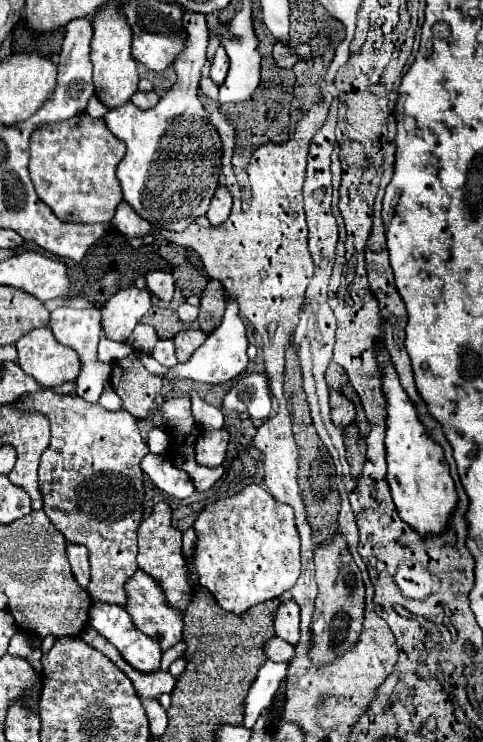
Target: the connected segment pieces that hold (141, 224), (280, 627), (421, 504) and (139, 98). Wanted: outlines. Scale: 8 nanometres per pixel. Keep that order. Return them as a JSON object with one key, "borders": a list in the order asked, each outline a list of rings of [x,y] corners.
{"borders":[[[[127,203],[117,205],[117,211],[115,211],[115,217],[111,223],[125,237],[139,237],[141,239],[151,233],[151,225],[145,219],[141,219]]],[[[289,599],[281,601],[275,609],[275,637],[295,645],[299,639],[299,605]]],[[[383,339],[375,343],[375,355],[377,355],[379,371],[381,371],[381,387],[383,387],[385,409],[387,409],[387,419],[385,419],[387,481],[391,487],[395,507],[399,511],[399,517],[411,527],[415,527],[415,531],[419,531],[421,535],[441,533],[457,503],[455,483],[449,475],[449,465],[443,459],[443,449],[427,433],[425,425],[419,419],[415,403],[403,389],[399,381],[399,373],[395,369],[395,363],[389,351],[385,349]]],[[[135,93],[133,97],[131,97],[131,103],[135,105],[135,107],[139,107],[139,109],[151,109],[155,103],[159,101],[159,95],[157,93]]]]}

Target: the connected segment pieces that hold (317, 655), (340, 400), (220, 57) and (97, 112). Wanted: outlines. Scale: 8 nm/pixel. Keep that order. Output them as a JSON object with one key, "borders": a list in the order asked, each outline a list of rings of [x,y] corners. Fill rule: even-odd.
{"borders":[[[[341,535],[333,541],[315,549],[315,577],[319,585],[319,593],[315,599],[315,613],[311,623],[313,643],[309,649],[309,659],[315,667],[323,667],[343,657],[353,645],[359,641],[363,627],[363,609],[365,609],[365,587],[361,579],[361,571],[351,559],[347,543]]],[[[335,389],[329,391],[329,405],[331,405],[331,421],[337,427],[345,427],[355,417],[355,407]]],[[[223,47],[217,49],[215,53],[215,59],[211,63],[211,79],[221,85],[225,81],[225,75],[227,75],[227,69],[229,69],[229,59],[227,59],[227,53]]],[[[91,97],[91,101],[89,101],[89,105],[87,105],[85,113],[87,113],[89,117],[93,117],[93,119],[101,119],[101,117],[107,113],[107,109],[103,107],[103,103],[99,103],[99,99]]]]}

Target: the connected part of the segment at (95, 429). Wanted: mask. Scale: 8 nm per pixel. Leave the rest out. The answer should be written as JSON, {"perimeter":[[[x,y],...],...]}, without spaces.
{"perimeter":[[[41,389],[41,391],[33,391],[33,393],[27,393],[23,395],[23,399],[17,401],[17,407],[21,411],[39,411],[43,413],[49,423],[51,423],[51,445],[47,447],[47,451],[41,455],[41,465],[39,465],[39,491],[41,491],[41,497],[43,497],[43,511],[45,515],[51,519],[51,523],[57,527],[57,531],[63,533],[63,537],[69,541],[69,543],[79,543],[79,545],[85,545],[89,549],[89,563],[91,563],[91,583],[87,587],[87,593],[91,595],[93,601],[103,601],[103,603],[117,603],[117,605],[125,605],[125,581],[139,569],[137,567],[137,527],[141,525],[143,521],[143,497],[145,497],[145,489],[143,489],[143,471],[139,467],[141,459],[149,453],[149,447],[147,443],[143,441],[143,437],[139,435],[139,429],[137,429],[137,419],[119,409],[119,411],[107,411],[105,407],[101,407],[99,403],[89,403],[77,395],[59,395],[59,393],[53,393],[51,389]]]}

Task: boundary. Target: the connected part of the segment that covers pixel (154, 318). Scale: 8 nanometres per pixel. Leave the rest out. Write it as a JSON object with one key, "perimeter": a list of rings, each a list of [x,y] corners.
{"perimeter":[[[151,307],[139,323],[145,323],[145,325],[151,325],[157,329],[157,335],[161,339],[173,339],[177,331],[183,331],[183,329],[189,329],[193,327],[193,323],[183,323],[177,313],[173,309],[167,309],[167,307]]]}

